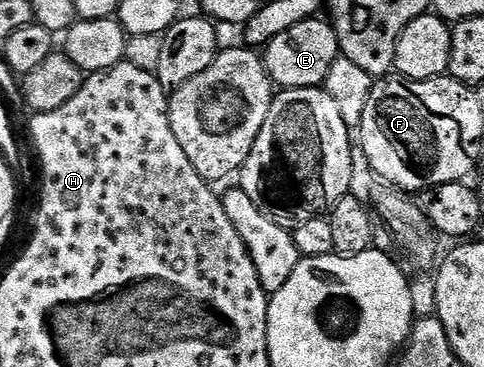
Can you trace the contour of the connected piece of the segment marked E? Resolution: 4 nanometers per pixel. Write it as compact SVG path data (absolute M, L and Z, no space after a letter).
M312 19L297 23L297 27L289 27L289 31L277 35L277 39L265 47L262 58L268 75L280 90L313 89L326 82L329 67L333 67L340 55L334 24L327 19Z

